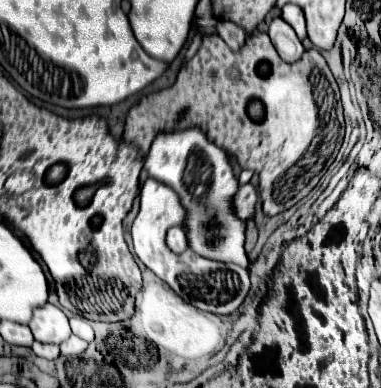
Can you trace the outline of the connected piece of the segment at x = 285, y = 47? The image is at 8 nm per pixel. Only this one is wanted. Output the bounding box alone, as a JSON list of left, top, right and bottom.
[269,18,303,62]

